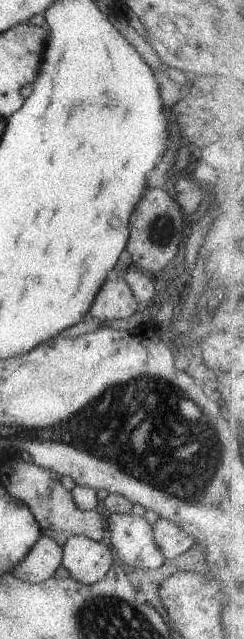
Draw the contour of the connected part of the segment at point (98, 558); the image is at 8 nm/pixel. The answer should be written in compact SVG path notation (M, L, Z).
M81 534L70 535L61 546L61 565L80 584L102 579L114 561L114 552L107 542L93 541Z

